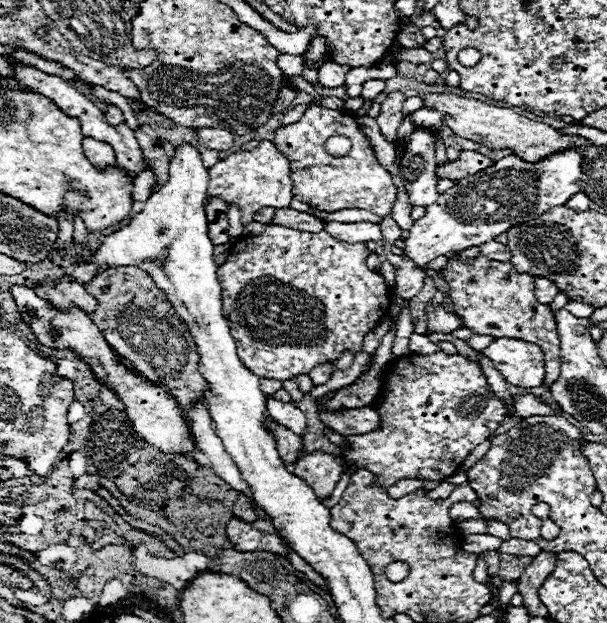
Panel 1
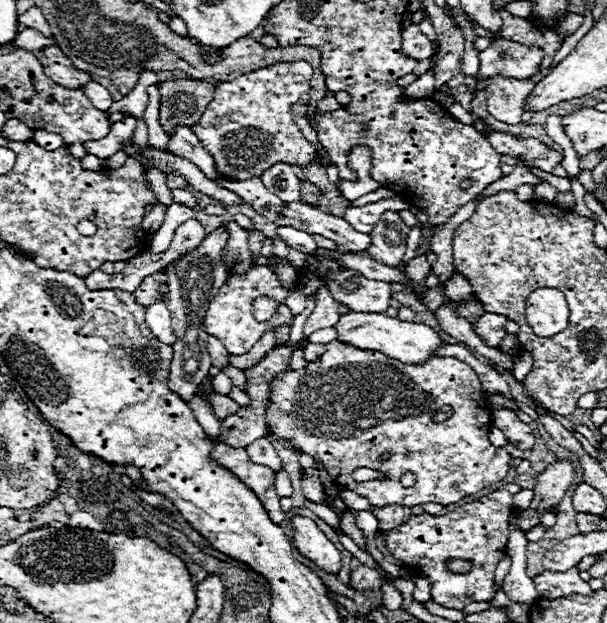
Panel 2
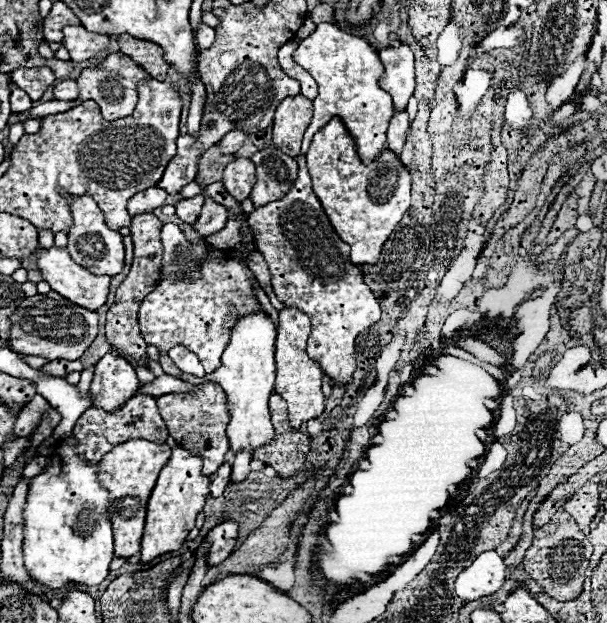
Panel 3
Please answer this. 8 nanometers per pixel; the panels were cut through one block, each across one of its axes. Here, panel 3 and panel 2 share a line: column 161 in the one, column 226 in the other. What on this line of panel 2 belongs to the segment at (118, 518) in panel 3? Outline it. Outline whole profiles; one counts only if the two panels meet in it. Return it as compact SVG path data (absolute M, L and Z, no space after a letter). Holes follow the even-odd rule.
M218 442L210 454L210 460L214 460L224 470L230 470L240 482L244 482L252 492L256 492L256 498L266 508L274 524L282 524L286 520L286 514L280 508L280 498L274 490L274 470L254 464L244 448L232 448L222 442Z

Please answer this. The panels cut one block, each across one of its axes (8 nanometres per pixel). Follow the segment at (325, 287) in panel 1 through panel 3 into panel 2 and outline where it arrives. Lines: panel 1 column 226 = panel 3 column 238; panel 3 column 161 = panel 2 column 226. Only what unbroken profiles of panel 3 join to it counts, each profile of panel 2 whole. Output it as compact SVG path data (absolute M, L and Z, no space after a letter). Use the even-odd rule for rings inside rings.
M254 266L246 276L232 276L224 282L224 286L220 288L220 292L214 296L214 300L210 302L210 308L208 308L208 314L204 318L204 328L206 328L206 334L212 334L216 336L224 348L230 352L230 354L246 354L258 340L260 336L270 330L270 328L278 328L286 322L292 322L294 320L294 314L288 310L288 306L284 304L288 296L288 290L280 286L276 274L266 268L266 266ZM262 296L268 296L268 298L274 298L278 302L278 310L276 314L266 320L266 322L258 322L254 316L252 316L252 304L256 298L262 298Z

